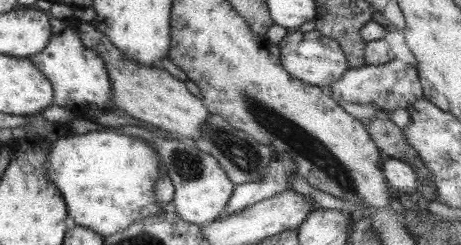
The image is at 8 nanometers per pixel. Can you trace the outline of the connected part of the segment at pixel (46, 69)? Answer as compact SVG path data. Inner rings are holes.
M66 27L60 34L54 34L44 51L30 55L30 60L53 87L53 103L73 110L77 115L89 109L98 109L102 113L116 113L124 117L129 115L118 110L112 104L112 84L106 70L106 64L98 52L86 48L74 27Z

